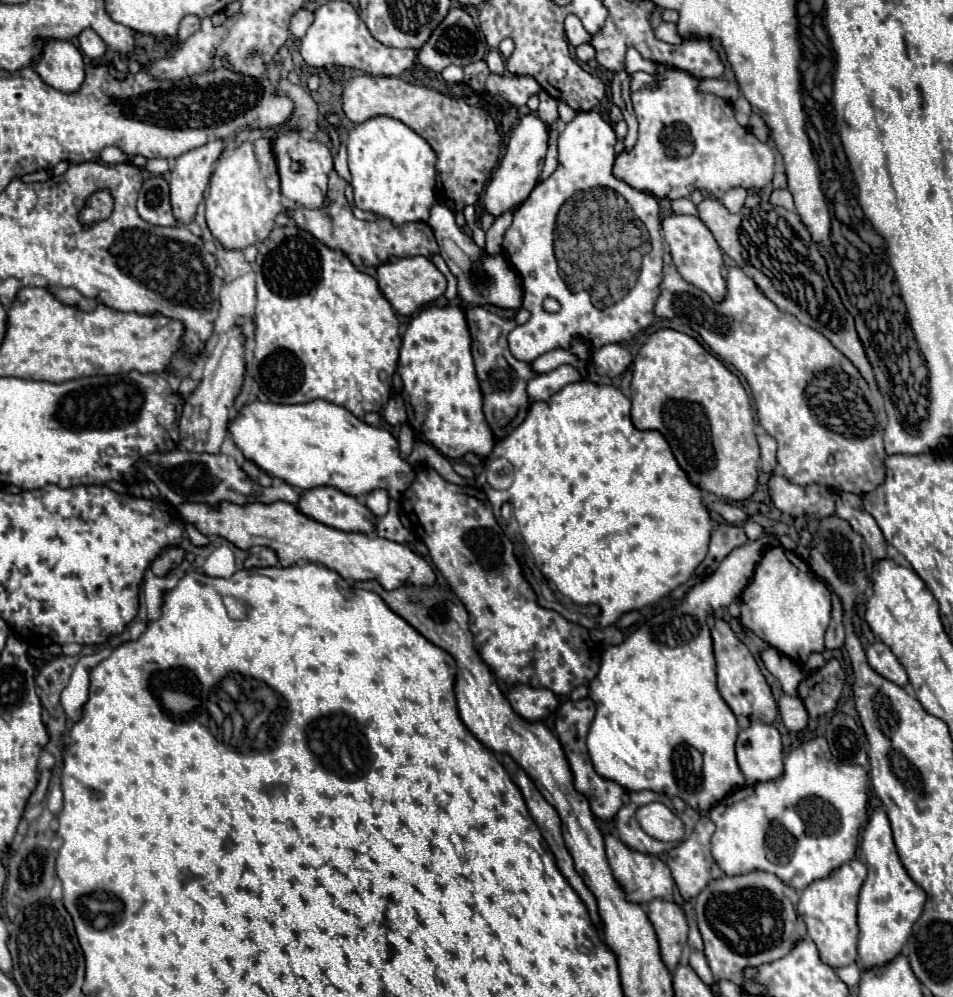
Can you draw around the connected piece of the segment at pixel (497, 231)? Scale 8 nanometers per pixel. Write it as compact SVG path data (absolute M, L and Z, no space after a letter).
M511 209L511 211L507 211L505 215L497 217L495 223L491 225L491 229L487 231L487 245L485 245L485 251L487 251L491 257L497 255L497 253L501 253L501 243L503 243L503 237L505 237L507 227L511 225L513 211L515 211L515 209Z

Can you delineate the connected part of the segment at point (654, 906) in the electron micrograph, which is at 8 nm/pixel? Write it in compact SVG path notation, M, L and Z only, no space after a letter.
M653 899L645 905L645 909L661 945L661 957L667 969L673 973L673 967L677 967L681 959L681 951L687 943L689 929L687 929L685 915L675 901L667 901L667 899Z

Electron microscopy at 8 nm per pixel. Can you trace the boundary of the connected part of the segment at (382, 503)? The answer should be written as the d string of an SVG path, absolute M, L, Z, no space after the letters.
M375 489L371 493L367 493L365 497L365 505L369 507L369 511L375 515L375 517L383 517L387 513L387 507L389 507L389 493L387 489Z

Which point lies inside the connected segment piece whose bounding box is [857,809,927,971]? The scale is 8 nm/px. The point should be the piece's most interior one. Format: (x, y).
(890, 901)

